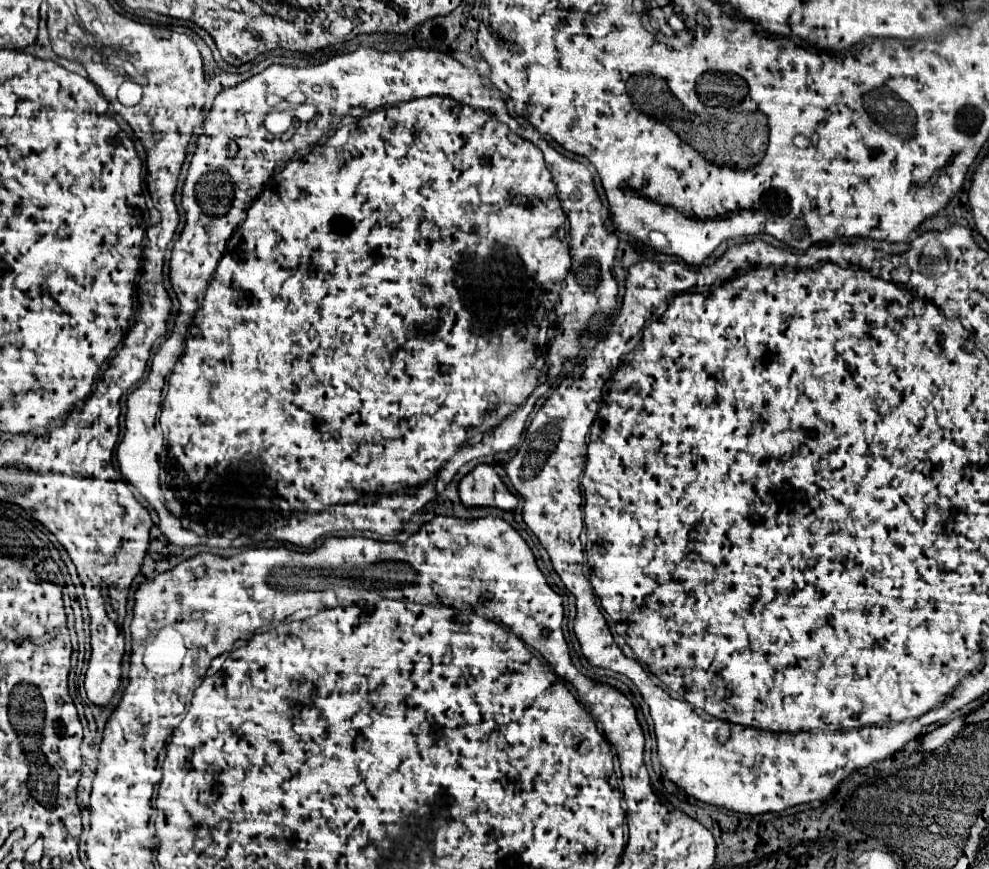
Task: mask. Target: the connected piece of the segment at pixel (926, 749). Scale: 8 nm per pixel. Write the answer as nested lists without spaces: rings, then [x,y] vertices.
[[[952,719],[952,721],[948,721],[946,725],[942,725],[942,727],[930,731],[930,733],[926,733],[926,735],[922,737],[922,741],[916,745],[916,749],[918,749],[920,753],[930,753],[930,751],[938,749],[942,743],[950,741],[960,729],[964,729],[964,719]]]

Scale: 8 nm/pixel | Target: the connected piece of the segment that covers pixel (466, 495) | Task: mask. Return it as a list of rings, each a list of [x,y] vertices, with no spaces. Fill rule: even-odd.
[[[478,465],[464,475],[458,485],[458,493],[460,503],[466,507],[496,507],[512,511],[518,505],[518,499],[508,491],[490,465]]]

